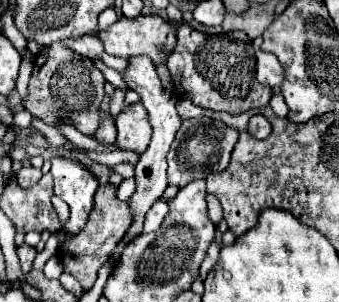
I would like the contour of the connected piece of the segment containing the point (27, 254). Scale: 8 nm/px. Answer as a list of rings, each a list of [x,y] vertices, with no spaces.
[[[28,244],[18,246],[18,258],[20,258],[20,264],[22,264],[24,274],[30,272],[30,268],[32,268],[32,260],[36,258],[36,248],[34,248],[34,246],[28,246]]]

